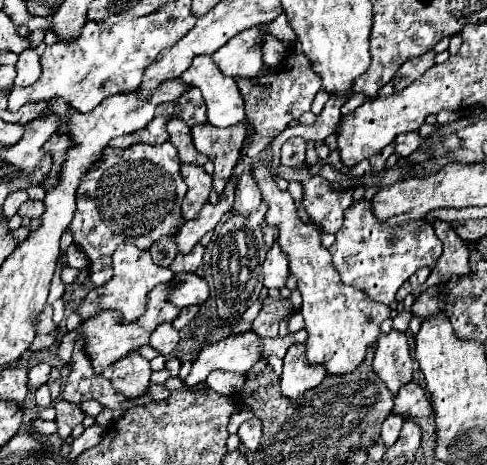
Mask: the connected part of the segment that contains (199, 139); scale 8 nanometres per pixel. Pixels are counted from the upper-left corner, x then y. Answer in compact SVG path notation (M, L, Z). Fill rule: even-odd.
M209 122L197 124L191 128L193 144L195 148L205 154L213 164L213 188L221 194L227 180L231 178L231 172L237 164L243 138L247 134L243 124L227 126L227 128L215 128Z

